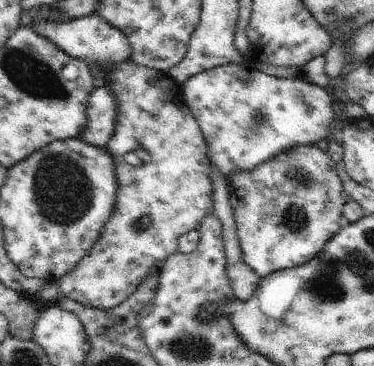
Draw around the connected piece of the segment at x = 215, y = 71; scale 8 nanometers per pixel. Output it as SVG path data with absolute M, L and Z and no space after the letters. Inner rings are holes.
M229 64L218 68L213 68L212 70L207 70L201 72L200 74L190 77L186 82L183 82L183 93L192 111L192 114L196 117L198 121L200 130L202 131L203 137L205 138L207 144L207 157L209 162L216 167L230 182L230 178L238 173L239 171L251 171L257 166L260 166L266 161L270 161L276 158L279 154L294 149L302 145L312 145L322 142L328 136L330 130L330 124L335 119L334 110L332 109L332 100L328 95L328 92L319 86L304 82L298 78L289 79L279 79L264 73L259 70L252 68L251 66L235 65Z

